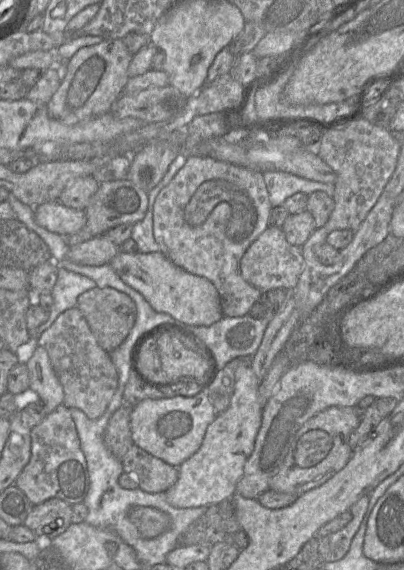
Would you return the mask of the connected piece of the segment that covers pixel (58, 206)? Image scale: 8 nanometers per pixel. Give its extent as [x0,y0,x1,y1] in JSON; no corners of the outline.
[34,201,87,236]

